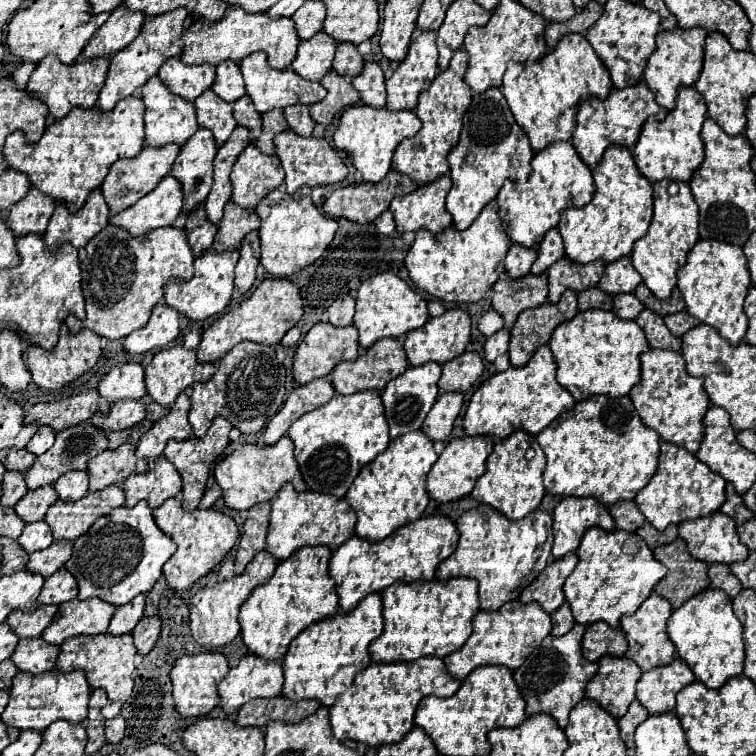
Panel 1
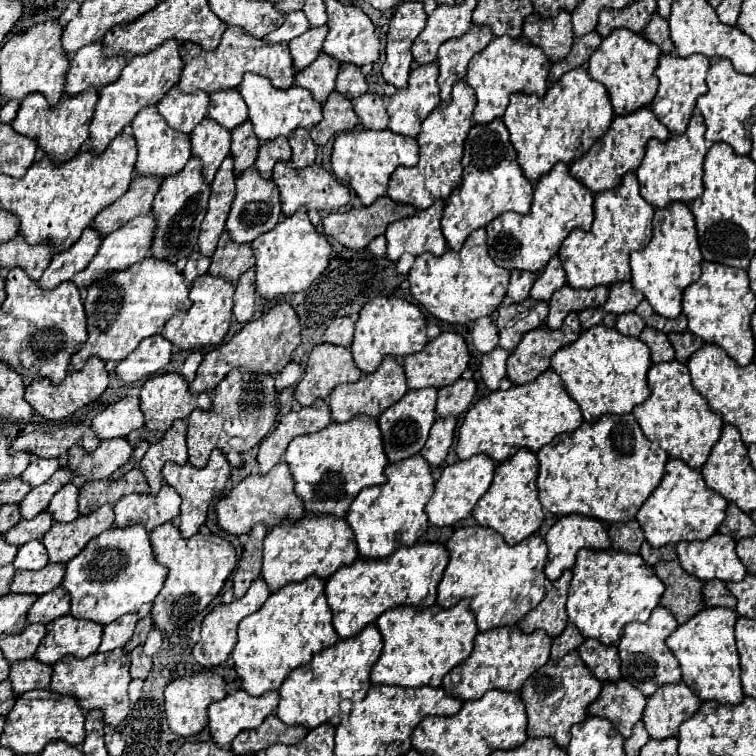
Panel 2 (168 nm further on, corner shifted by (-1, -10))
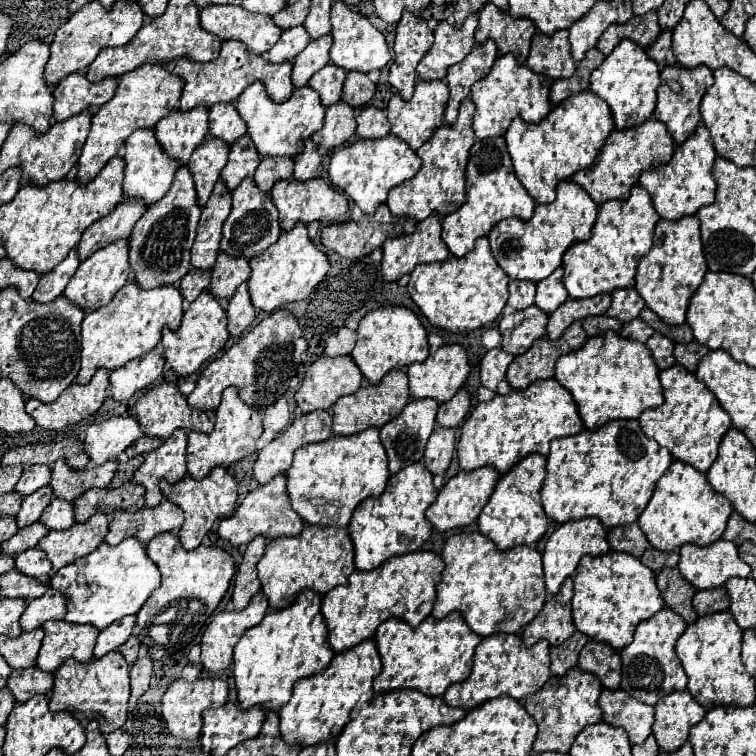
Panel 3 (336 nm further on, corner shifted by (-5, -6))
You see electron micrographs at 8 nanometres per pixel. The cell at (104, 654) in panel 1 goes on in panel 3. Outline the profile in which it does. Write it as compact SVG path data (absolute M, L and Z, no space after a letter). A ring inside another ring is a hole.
M112 651L90 663L80 663L76 659L66 659L54 673L54 689L50 693L50 709L62 711L70 709L84 725L92 719L100 723L102 733L112 733L120 729L128 715L128 697L130 697L130 665L120 651Z

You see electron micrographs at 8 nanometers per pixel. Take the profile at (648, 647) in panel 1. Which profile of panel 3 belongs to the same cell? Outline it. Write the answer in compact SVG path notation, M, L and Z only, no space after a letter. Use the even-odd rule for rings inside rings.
M664 607L652 619L638 623L634 631L634 641L620 651L622 657L620 687L648 705L656 705L658 699L662 699L662 695L668 695L670 691L686 689L688 675L684 673L684 667L680 665L680 659L674 653L674 643L684 633L684 629L686 629L686 621L670 607Z

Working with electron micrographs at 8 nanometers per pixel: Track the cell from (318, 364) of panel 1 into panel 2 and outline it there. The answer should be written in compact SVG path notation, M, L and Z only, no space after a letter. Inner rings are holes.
M316 345L306 363L302 381L296 385L294 397L302 407L312 405L316 399L326 399L340 383L356 383L362 371L356 367L350 347Z

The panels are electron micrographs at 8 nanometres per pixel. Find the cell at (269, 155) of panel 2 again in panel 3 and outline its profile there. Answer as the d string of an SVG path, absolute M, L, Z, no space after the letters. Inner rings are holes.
M262 157L254 181L262 191L270 191L278 179L292 179L292 159L290 157Z

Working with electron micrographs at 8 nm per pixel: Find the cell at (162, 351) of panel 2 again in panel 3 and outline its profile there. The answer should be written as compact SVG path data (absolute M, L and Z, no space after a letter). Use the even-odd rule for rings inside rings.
M156 347L148 351L146 355L114 369L110 373L110 395L116 401L126 401L130 399L136 391L150 387L156 379L162 377L166 359L162 355L162 349Z

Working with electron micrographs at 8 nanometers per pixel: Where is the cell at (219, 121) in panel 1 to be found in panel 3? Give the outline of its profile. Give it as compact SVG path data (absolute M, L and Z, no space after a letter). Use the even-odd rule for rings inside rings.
M206 135L204 141L194 149L188 167L194 175L194 183L196 183L196 191L198 191L198 203L200 207L204 207L204 203L208 201L214 183L220 177L222 167L228 161L228 149L230 145L214 135Z

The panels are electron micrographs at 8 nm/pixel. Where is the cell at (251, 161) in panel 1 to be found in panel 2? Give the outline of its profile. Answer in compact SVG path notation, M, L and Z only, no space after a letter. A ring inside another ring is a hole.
M252 167L236 179L236 195L232 201L232 209L228 213L226 231L230 239L238 245L252 243L258 235L270 231L280 221L280 195L278 187L274 187L272 179L262 179L260 173Z

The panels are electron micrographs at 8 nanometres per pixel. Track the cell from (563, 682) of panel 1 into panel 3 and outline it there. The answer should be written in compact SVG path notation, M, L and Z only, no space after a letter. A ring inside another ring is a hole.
M572 667L566 675L550 677L548 683L540 691L528 695L522 703L524 703L526 711L538 723L538 735L534 741L534 751L536 753L542 753L542 751L568 753L576 735L586 725L602 721L602 711L598 707L600 693L602 693L602 683L596 675L586 673L578 667Z

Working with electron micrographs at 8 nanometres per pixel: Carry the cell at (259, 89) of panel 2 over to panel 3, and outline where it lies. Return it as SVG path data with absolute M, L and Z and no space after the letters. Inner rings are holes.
M254 81L246 91L242 91L242 97L236 99L236 107L246 121L248 135L252 137L256 149L260 155L290 155L294 157L298 151L302 151L304 139L308 139L314 131L318 131L324 125L324 105L320 101L320 95L312 87L300 87L292 93L292 97L284 103L276 103L264 89L264 83Z

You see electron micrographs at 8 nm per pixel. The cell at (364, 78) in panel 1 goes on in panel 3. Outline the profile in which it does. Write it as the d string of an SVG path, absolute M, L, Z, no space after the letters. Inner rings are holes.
M374 105L360 109L356 123L358 123L356 135L362 139L380 139L390 133L390 121L388 121L384 109L374 107Z

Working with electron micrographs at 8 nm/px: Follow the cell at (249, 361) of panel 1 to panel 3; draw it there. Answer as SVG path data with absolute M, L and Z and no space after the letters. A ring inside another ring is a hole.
M228 387L222 393L222 403L216 409L216 425L212 433L200 433L200 431L190 431L188 433L188 449L186 449L186 459L188 459L188 473L194 479L204 479L210 469L216 465L228 467L234 461L240 461L256 451L256 441L262 435L264 419L264 409L260 407L250 407L244 403L238 395L238 389Z

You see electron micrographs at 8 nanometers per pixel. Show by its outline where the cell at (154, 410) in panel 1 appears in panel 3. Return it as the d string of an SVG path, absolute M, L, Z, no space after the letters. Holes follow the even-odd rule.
M142 435L138 441L134 441L134 445L130 445L128 449L126 449L126 455L132 459L132 457L136 457L136 455L144 455L144 453L148 453L148 451L152 451L152 449L156 449L156 447L160 447L160 439L156 439L156 437L148 437L148 435Z

